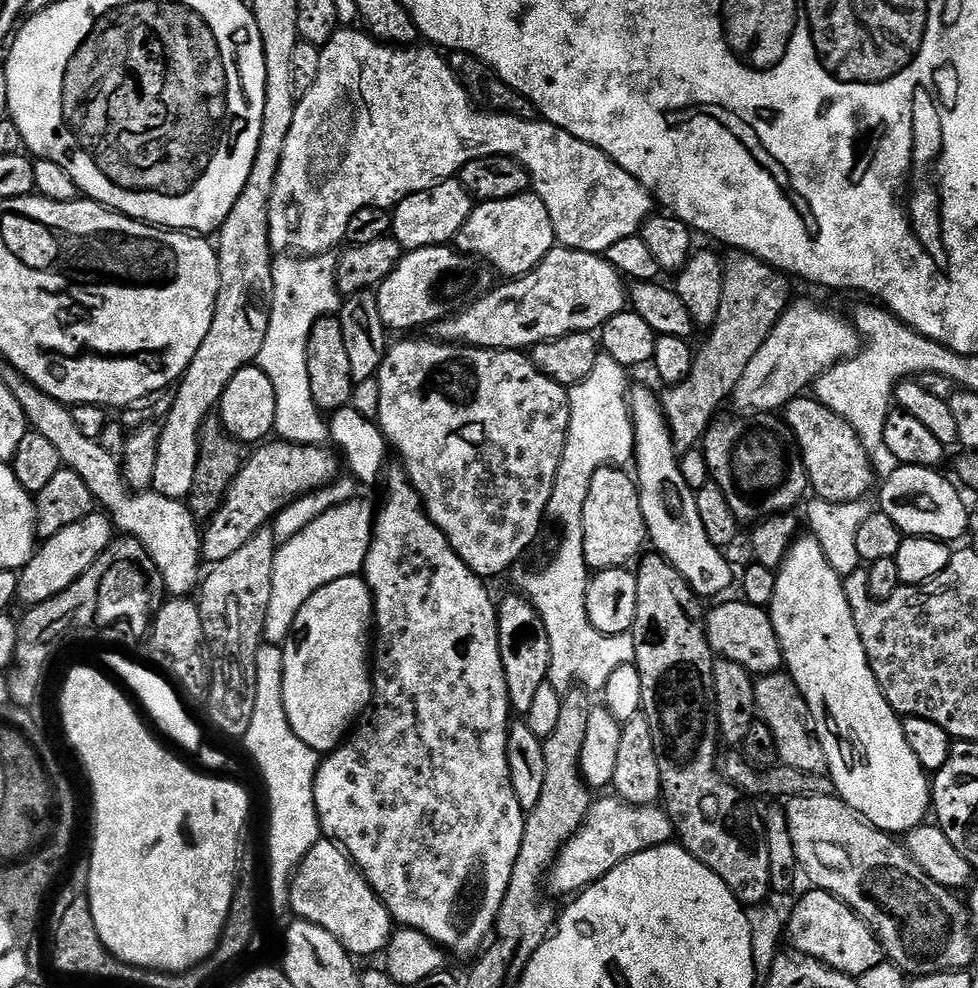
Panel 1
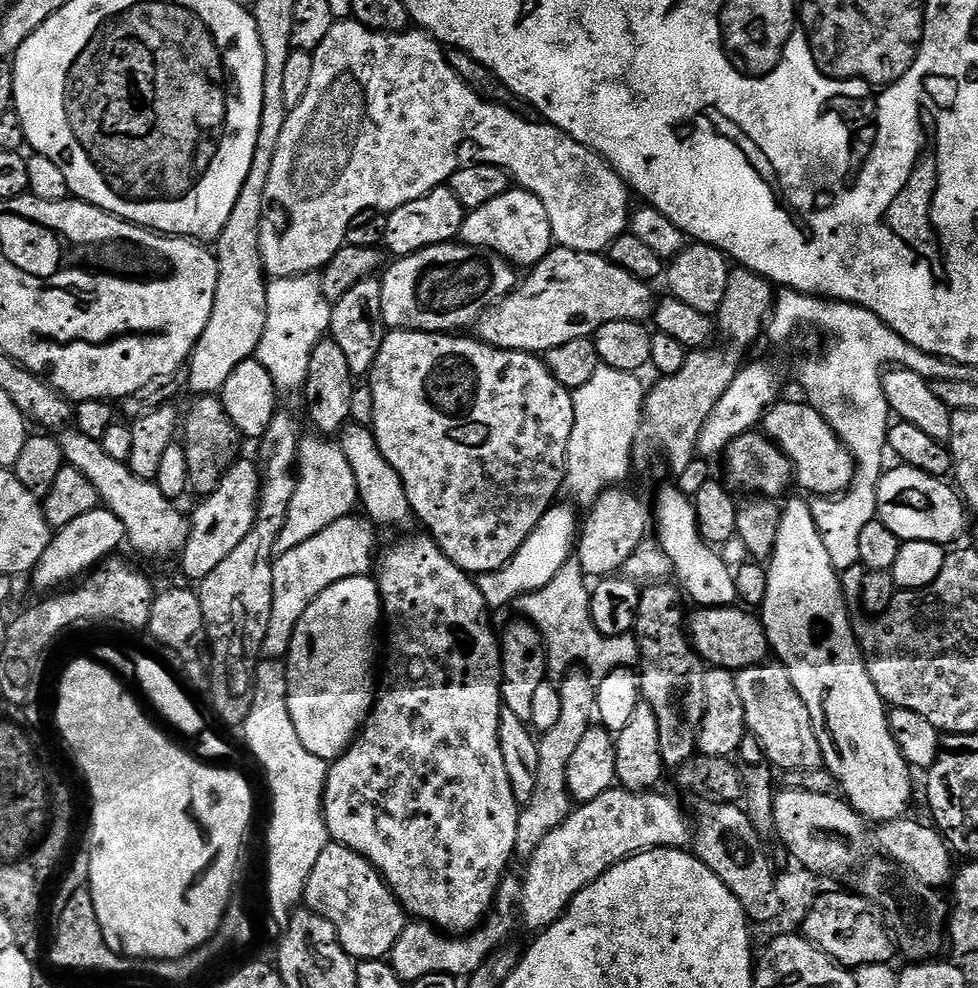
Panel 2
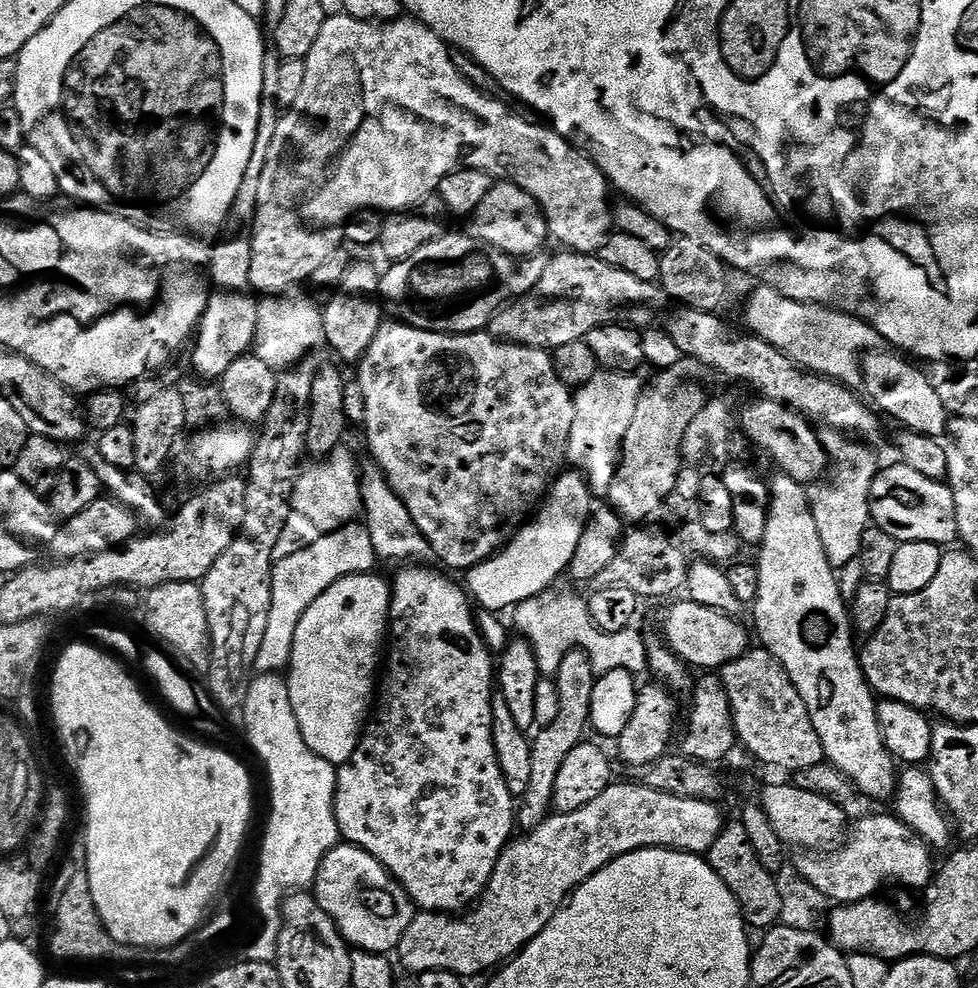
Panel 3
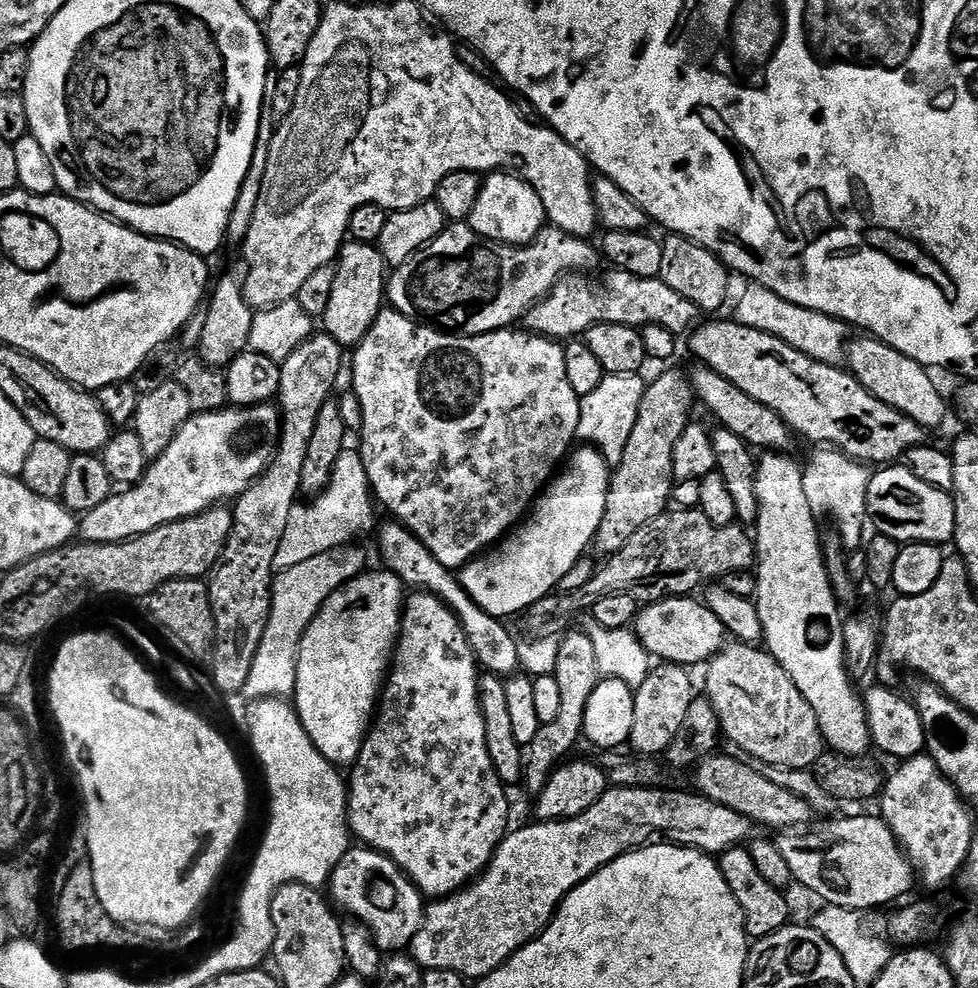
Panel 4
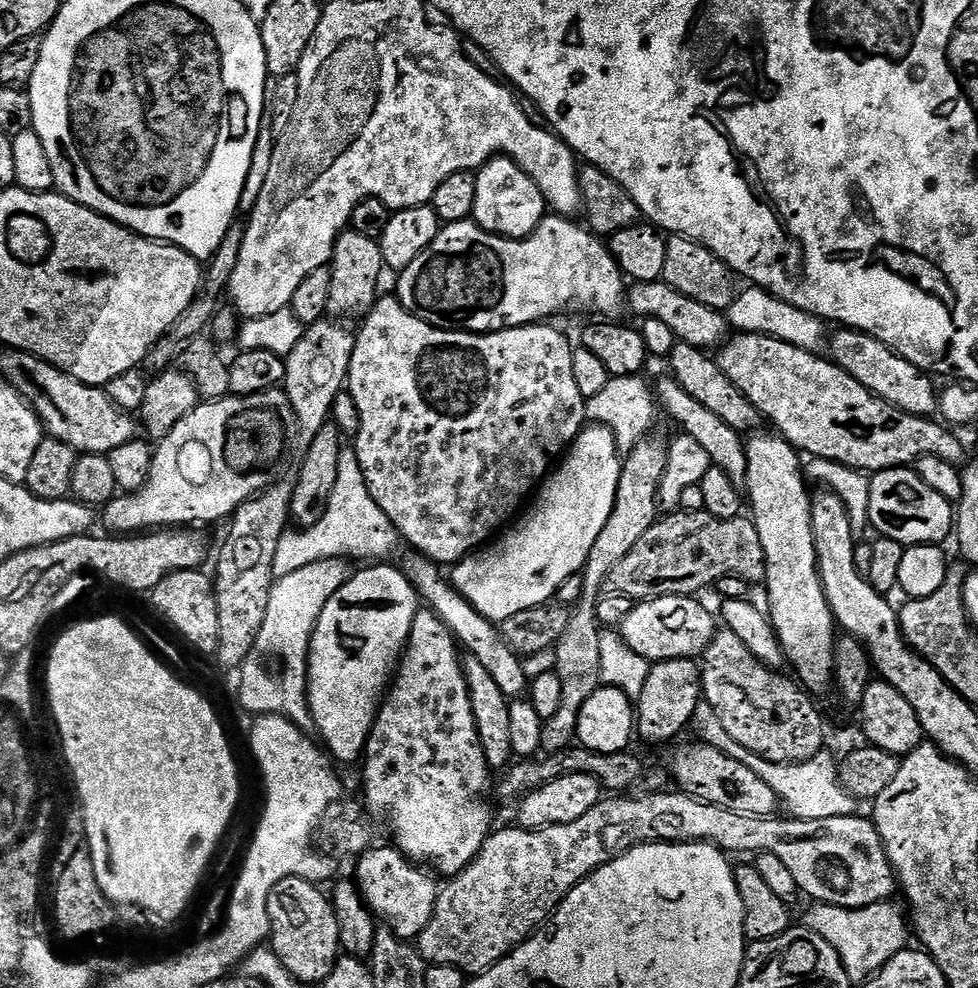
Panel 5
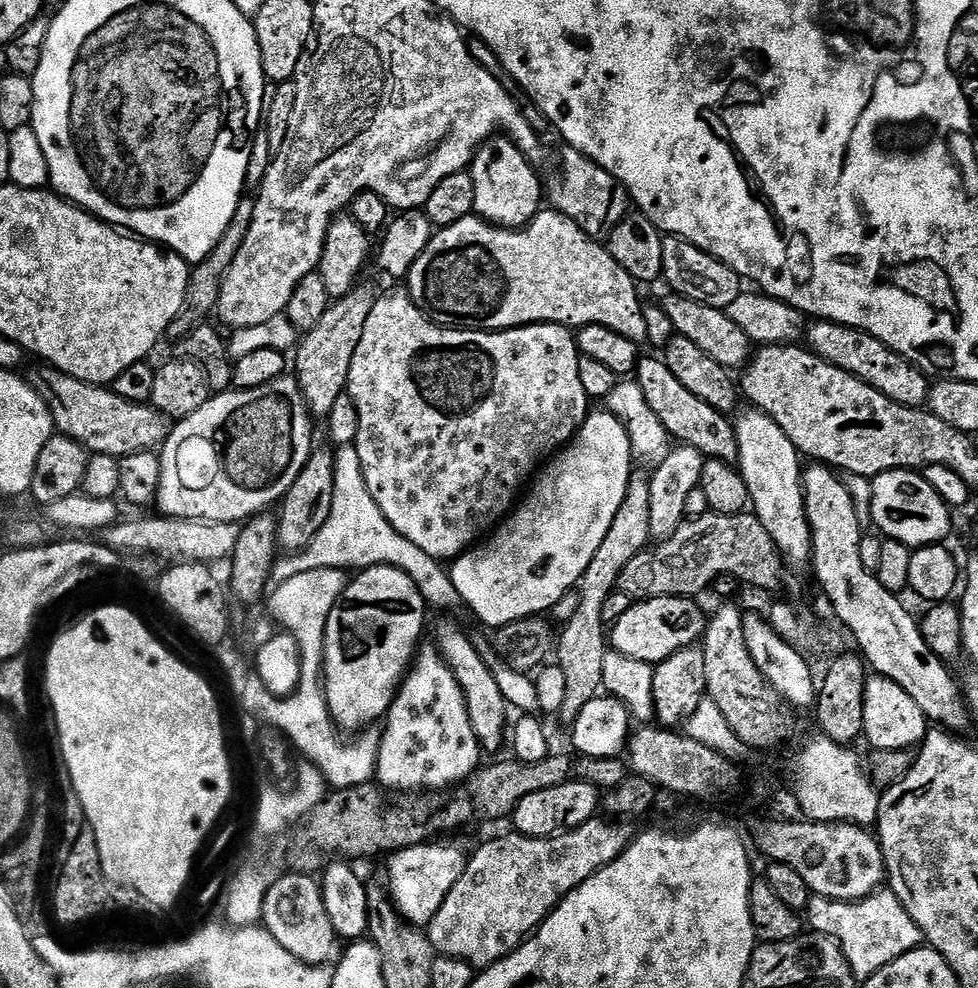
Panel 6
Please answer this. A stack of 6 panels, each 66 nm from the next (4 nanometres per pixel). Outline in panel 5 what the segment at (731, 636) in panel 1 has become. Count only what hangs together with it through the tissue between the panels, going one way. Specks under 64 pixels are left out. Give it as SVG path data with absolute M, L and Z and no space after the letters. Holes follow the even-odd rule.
M663 596L653 600L645 600L637 603L633 607L624 623L620 625L618 631L623 636L624 641L634 650L634 654L642 654L650 662L658 660L690 660L703 657L704 651L712 644L718 631L718 620L711 616L702 605L699 599L691 596Z

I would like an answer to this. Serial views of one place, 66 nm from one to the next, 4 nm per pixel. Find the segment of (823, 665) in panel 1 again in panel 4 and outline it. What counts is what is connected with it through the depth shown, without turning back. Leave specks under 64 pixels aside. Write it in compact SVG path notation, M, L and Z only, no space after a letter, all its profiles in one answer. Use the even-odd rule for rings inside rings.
M764 454L759 457L756 465L756 493L760 502L760 514L754 525L754 579L757 584L754 603L760 611L764 630L762 638L767 651L784 667L786 674L790 674L802 698L810 702L824 735L825 745L841 756L860 758L867 748L873 747L871 730L868 728L868 711L864 708L861 693L856 693L856 684L845 667L843 628L846 620L844 616L840 617L842 604L836 591L832 589L822 544L820 548L820 532L816 529L818 517L810 502L806 502L806 490L802 490L804 470L790 457L788 454Z

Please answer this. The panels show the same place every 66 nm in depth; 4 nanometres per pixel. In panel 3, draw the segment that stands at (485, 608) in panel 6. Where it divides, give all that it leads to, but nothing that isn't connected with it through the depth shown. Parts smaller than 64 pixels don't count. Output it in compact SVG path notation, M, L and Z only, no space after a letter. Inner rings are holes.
M568 470L557 476L546 499L524 527L495 556L467 569L466 588L471 599L483 611L500 614L503 608L515 609L526 598L549 591L555 580L569 571L574 550L578 550L588 517L594 511L592 496L593 489L583 472Z

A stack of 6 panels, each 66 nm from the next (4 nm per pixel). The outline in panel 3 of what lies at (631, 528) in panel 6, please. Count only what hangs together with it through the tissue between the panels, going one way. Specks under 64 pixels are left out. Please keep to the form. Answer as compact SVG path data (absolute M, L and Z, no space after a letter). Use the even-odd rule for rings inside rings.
M681 358L681 360L674 366L659 369L659 371L655 373L656 377L654 377L653 380L649 382L649 384L647 381L647 383L645 383L640 389L638 406L634 406L634 418L630 422L630 430L626 430L626 438L623 442L623 448L620 451L620 465L616 468L616 474L610 482L610 486L608 487L606 493L606 499L608 499L607 503L611 505L611 507L615 508L618 515L620 515L621 520L627 522L629 525L640 526L645 522L651 521L648 519L650 519L651 516L654 515L655 512L658 511L668 499L673 499L674 493L676 491L676 483L678 482L678 474L680 473L680 469L682 467L682 457L680 455L680 451L682 450L682 438L686 438L686 429L688 429L690 426L690 422L694 422L694 418L696 415L698 415L698 413L701 412L702 406L708 403L710 399L709 393L704 393L703 386L700 385L698 381L696 381L696 379L698 379L700 376L700 371L702 371L702 365L699 360ZM581 648L570 650L566 658L562 658L562 666L555 674L555 682L558 686L558 694L562 698L562 710L558 712L558 718L550 722L550 726L540 728L531 741L532 762L530 764L530 786L525 790L518 804L518 824L524 830L537 828L543 820L548 819L554 808L556 798L556 783L558 774L562 770L562 762L570 755L574 746L585 743L587 732L590 732L591 700L594 694L598 673L592 667L590 658Z

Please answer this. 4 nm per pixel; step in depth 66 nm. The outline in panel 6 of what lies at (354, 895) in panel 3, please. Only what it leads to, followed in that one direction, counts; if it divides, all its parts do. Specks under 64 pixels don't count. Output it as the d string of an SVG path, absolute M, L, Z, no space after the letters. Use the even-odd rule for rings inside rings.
M425 842L415 844L413 848L404 848L401 852L391 853L388 860L388 880L386 887L388 895L392 898L392 903L400 911L400 917L408 921L409 924L426 926L442 910L442 902L446 902L446 894L454 890L454 882L462 878L464 865L466 863L466 852L463 852L456 844L436 844L440 842Z

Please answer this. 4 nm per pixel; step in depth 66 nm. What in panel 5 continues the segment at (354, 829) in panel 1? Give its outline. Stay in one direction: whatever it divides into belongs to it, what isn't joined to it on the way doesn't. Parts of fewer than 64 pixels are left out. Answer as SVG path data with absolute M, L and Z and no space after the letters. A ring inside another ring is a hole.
M432 610L416 613L408 646L383 697L380 711L376 713L376 721L372 723L372 733L368 736L368 746L362 757L363 764L363 803L373 817L384 816L396 835L395 847L413 864L427 866L441 877L444 875L444 878L466 870L494 828L492 804L484 797L488 792L490 769L470 704L461 649L451 630Z

